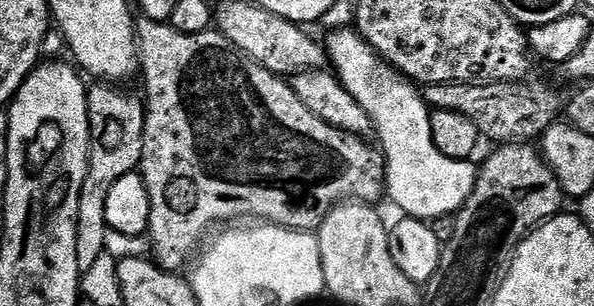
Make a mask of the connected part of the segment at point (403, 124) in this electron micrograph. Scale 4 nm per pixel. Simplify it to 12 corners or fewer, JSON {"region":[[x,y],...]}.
{"region":[[353,27],[327,61],[371,119],[387,197],[431,223],[475,191],[418,86]]}

